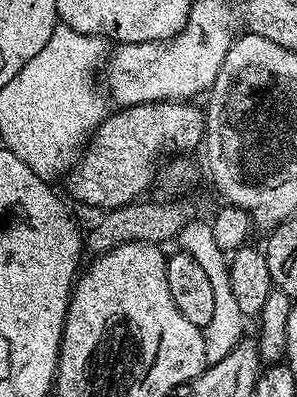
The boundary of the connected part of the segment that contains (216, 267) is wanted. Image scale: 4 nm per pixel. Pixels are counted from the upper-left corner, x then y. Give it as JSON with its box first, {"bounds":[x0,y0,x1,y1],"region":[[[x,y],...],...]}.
{"bounds":[178,218,246,363],"region":[[[196,218],[181,229],[178,236],[178,247],[190,257],[194,257],[194,261],[198,261],[202,269],[206,269],[206,277],[214,289],[214,317],[210,325],[206,325],[202,330],[208,363],[217,363],[222,361],[222,357],[226,357],[226,353],[230,353],[230,349],[234,349],[234,345],[238,345],[238,341],[246,335],[244,331],[246,316],[242,313],[242,309],[238,309],[238,301],[234,298],[229,256],[222,249],[218,249],[218,244],[214,242],[214,229],[211,222],[204,220],[203,223],[202,220]]]}

